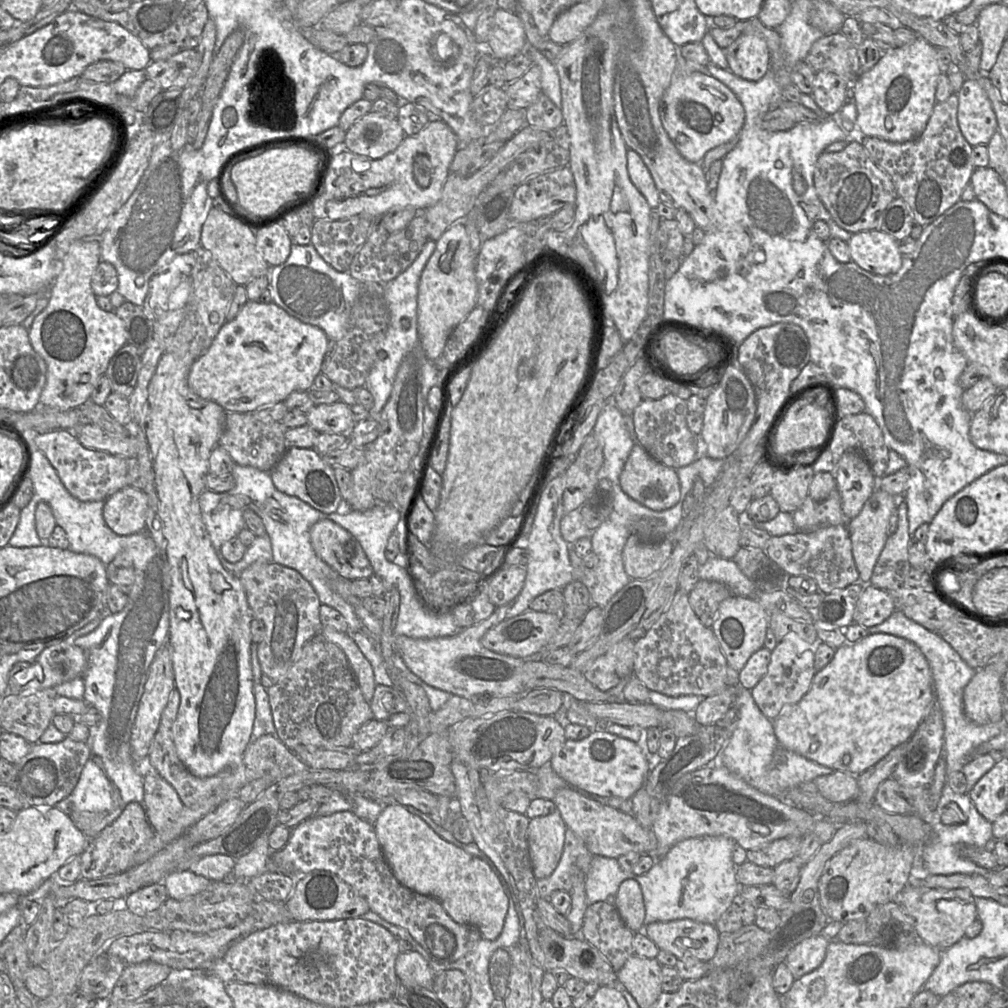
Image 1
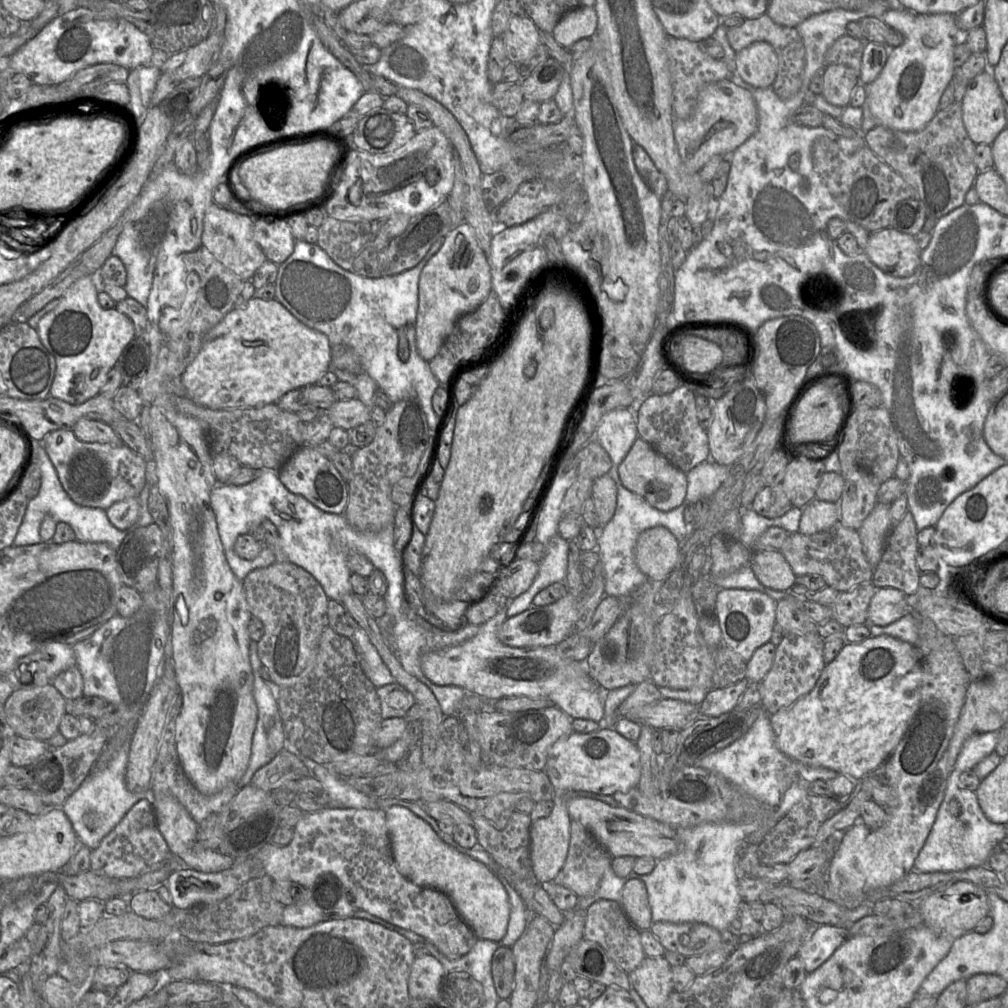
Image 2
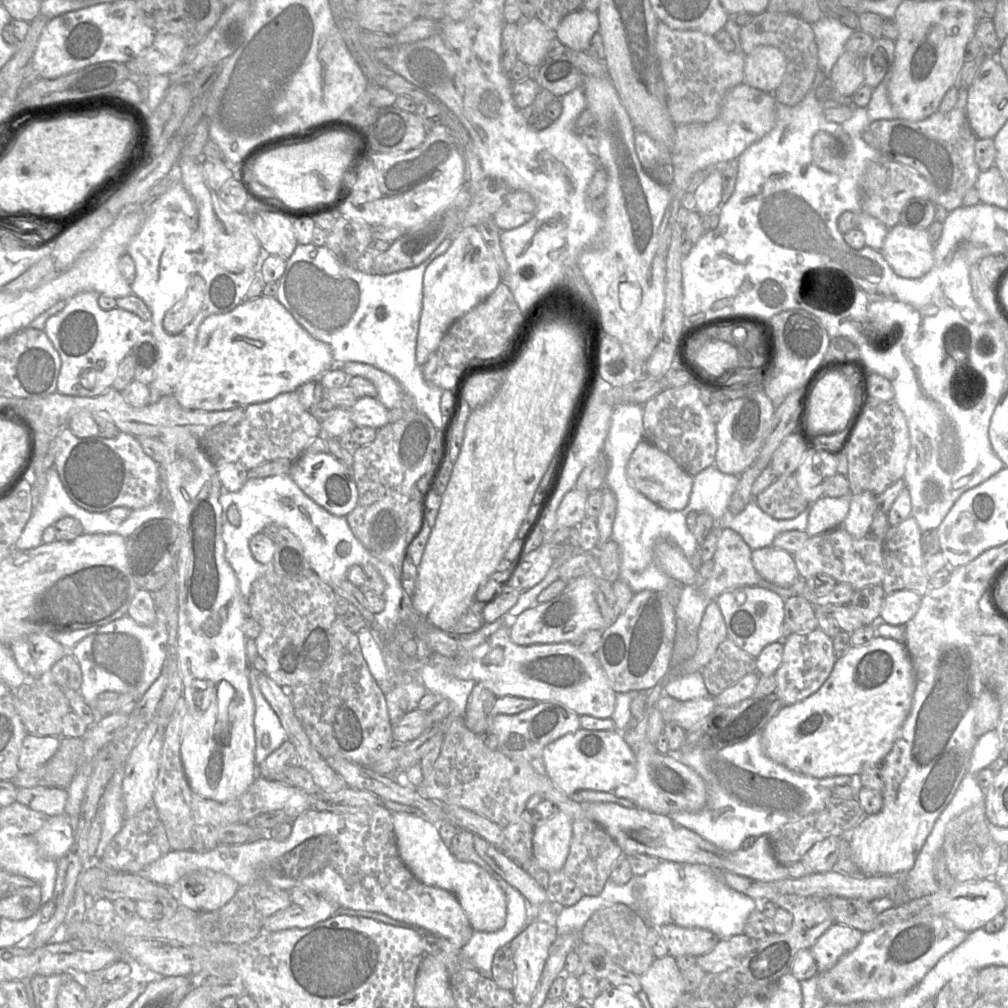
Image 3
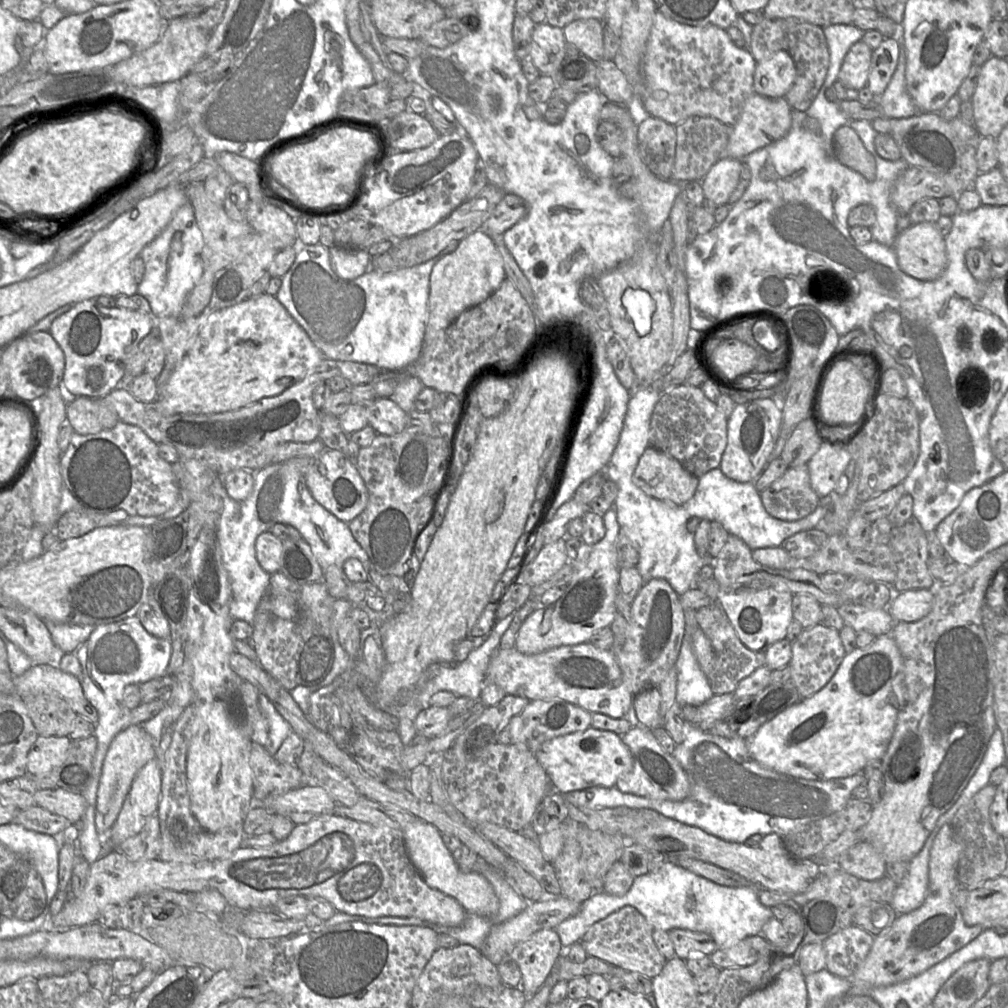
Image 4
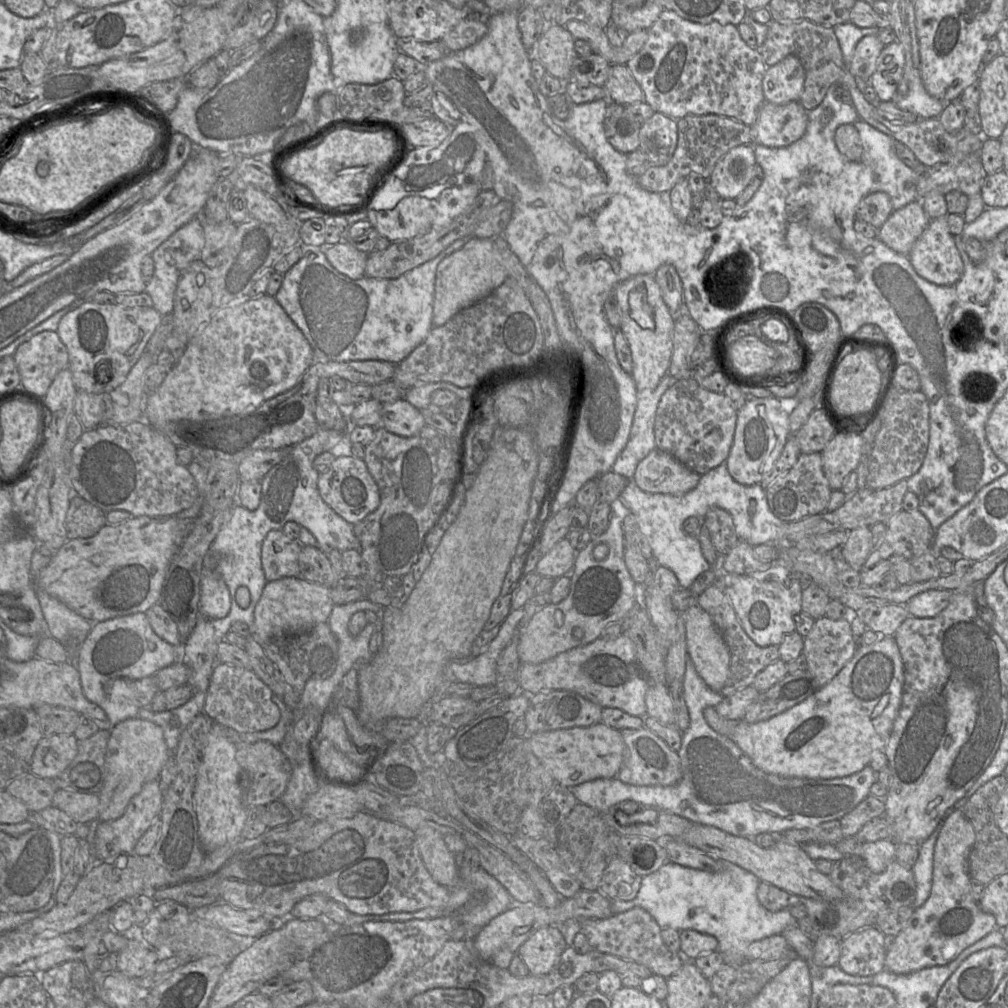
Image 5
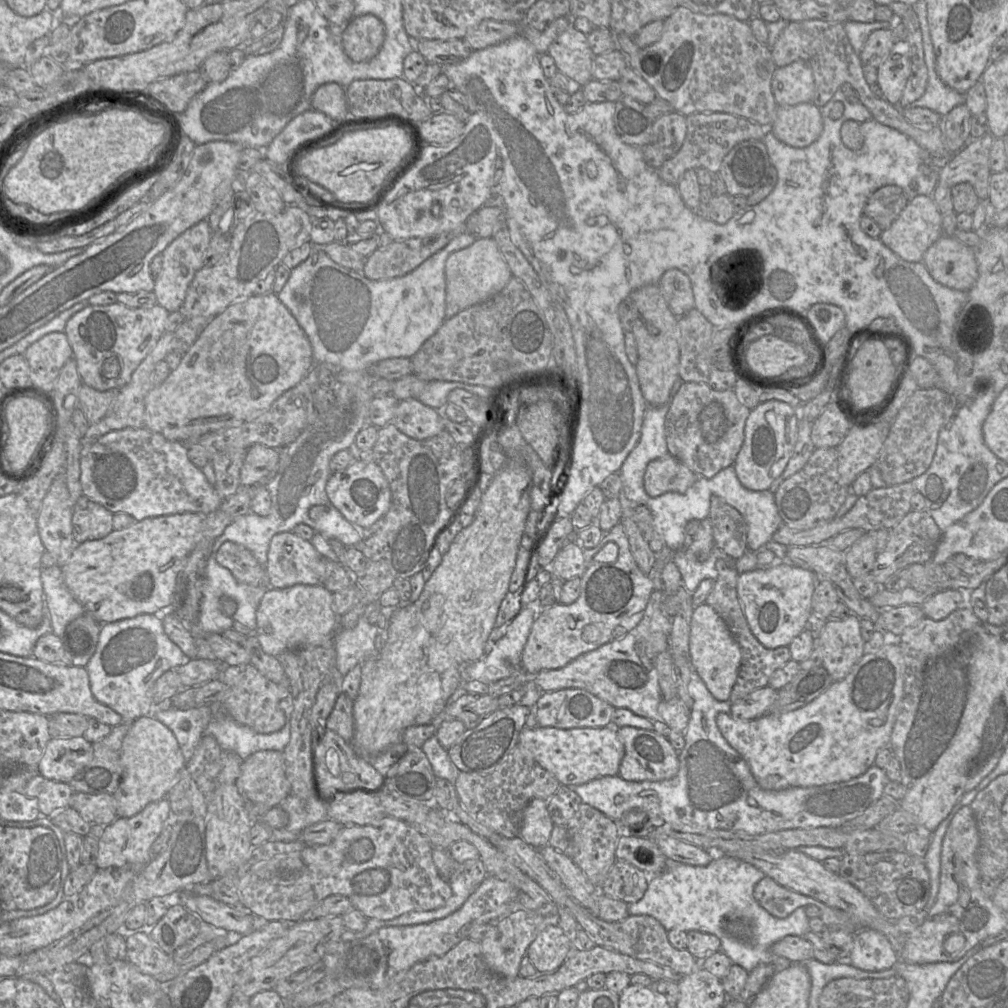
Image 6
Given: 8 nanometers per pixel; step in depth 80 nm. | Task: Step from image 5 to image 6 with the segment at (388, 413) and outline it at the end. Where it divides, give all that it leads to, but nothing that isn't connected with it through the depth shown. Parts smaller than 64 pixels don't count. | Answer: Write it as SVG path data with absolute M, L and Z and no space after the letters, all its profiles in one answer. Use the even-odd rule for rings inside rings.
M416 398L401 400L391 423L408 437L417 440L434 437L444 430L439 411Z

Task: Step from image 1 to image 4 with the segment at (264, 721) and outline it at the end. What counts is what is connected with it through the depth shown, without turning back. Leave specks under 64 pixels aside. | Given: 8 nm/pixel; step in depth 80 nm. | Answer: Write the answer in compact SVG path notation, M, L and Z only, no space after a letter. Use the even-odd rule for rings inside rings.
M259 692L259 706L267 721L267 729L253 732L251 740L264 746L271 755L274 755L292 729L264 692Z

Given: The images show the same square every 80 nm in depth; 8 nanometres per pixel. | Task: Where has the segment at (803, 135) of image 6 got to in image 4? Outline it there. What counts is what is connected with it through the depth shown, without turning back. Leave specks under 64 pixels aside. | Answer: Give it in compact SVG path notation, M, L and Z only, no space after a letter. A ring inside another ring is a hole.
M752 93L745 101L739 117L732 124L732 130L721 158L743 160L751 152L765 147L781 138L792 124L792 108L785 98L769 98Z

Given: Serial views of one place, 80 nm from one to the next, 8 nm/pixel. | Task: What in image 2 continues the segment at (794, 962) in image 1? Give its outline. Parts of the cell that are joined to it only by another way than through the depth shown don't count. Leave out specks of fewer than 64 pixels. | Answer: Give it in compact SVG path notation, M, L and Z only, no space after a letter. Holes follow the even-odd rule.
M820 925L799 950L797 956L803 961L808 973L826 962L848 938L845 926Z

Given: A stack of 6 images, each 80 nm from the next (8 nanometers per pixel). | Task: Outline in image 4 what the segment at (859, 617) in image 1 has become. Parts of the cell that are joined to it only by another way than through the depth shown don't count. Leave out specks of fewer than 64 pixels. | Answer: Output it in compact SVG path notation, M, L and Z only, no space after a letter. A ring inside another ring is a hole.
M917 589L895 593L888 610L896 622L915 622L929 614L934 590Z

